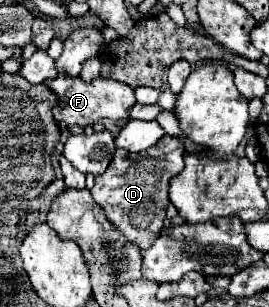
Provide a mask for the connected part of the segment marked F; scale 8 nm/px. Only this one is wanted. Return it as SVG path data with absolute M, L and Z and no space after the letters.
M58 74L56 78L46 80L44 84L58 96L58 104L52 108L54 120L64 122L64 124L78 124L82 128L98 122L100 118L110 118L110 120L128 118L126 112L136 102L134 90L128 84L122 84L110 78L94 78L92 82L86 82L80 76Z

